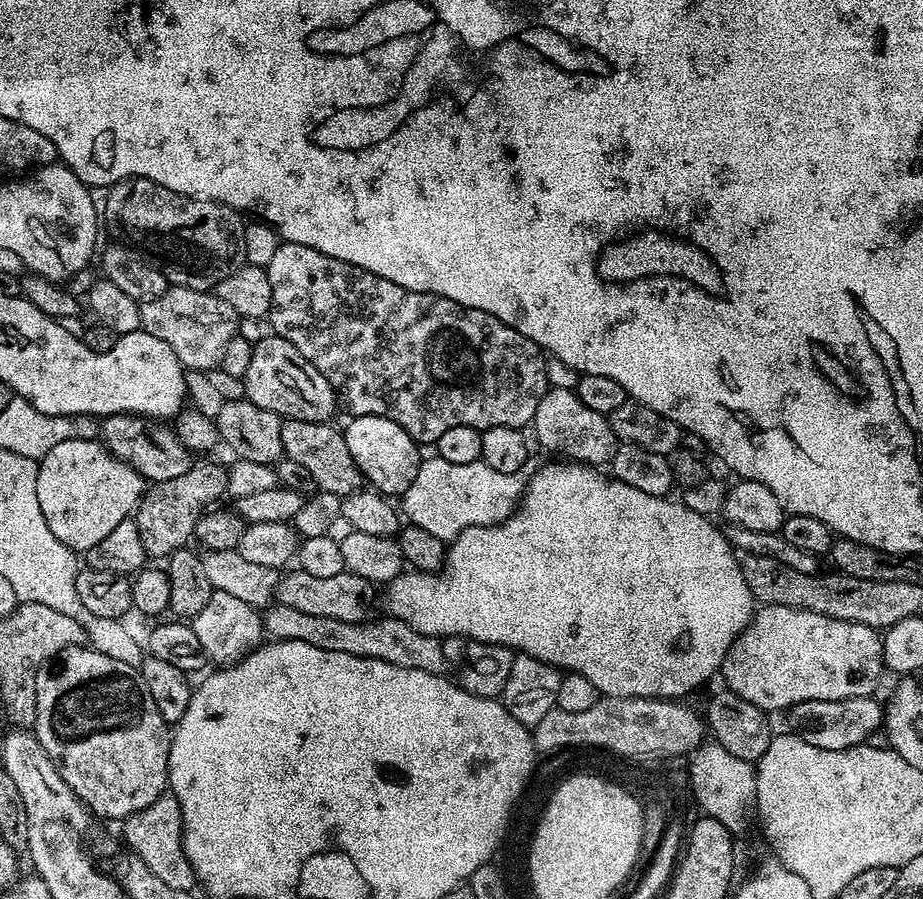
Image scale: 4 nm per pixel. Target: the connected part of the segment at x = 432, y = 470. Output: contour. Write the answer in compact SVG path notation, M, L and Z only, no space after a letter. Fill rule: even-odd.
M439 456L433 460L421 462L414 476L414 482L401 497L400 508L409 523L422 527L422 530L429 531L439 540L451 542L468 528L504 523L517 510L524 490L528 487L529 479L527 471L501 474L491 466L486 466L481 459L474 462L449 462Z

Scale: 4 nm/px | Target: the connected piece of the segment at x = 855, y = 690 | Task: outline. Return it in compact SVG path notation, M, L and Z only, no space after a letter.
M769 604L753 615L748 627L740 633L740 639L732 644L724 660L722 677L727 691L754 702L766 714L783 713L798 702L815 700L849 700L859 696L872 696L880 672L884 667L884 642L881 633L858 622L846 622L830 618L826 614L814 614L810 610Z

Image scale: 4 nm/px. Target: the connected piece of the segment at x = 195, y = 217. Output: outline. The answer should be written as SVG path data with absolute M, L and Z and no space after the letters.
M131 176L128 180L119 180L118 183L111 185L107 189L104 204L102 200L102 216L108 219L108 224L117 232L121 241L127 242L131 247L135 248L141 254L147 254L152 263L156 265L156 269L167 278L169 285L177 288L189 288L190 290L198 290L199 292L206 292L215 289L218 282L222 282L222 278L230 278L230 274L234 274L234 270L244 267L246 261L244 255L246 254L246 234L244 233L244 226L246 223L245 217L237 212L235 208L219 204L213 200L199 200L193 196L183 196L174 190L166 190L166 186L158 186L158 182L150 182L141 176Z

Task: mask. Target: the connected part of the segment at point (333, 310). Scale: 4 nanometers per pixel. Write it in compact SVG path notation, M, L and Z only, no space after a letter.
M282 242L278 250L274 250L274 258L270 258L267 266L267 274L270 278L270 294L272 295L272 309L266 317L267 323L272 323L271 331L283 339L293 343L314 366L325 376L327 382L336 392L336 399L348 411L349 417L354 416L385 416L410 434L410 438L417 445L422 443L434 443L446 430L453 426L470 426L471 428L485 429L494 426L510 426L523 429L531 425L534 414L538 410L538 402L549 390L546 378L546 366L548 365L544 349L539 348L526 334L518 334L506 322L486 314L482 310L474 310L462 306L445 296L419 292L418 290L406 290L406 286L398 286L398 282L390 282L378 274L370 274L370 270L362 270L350 262L338 262L338 258L330 258L330 254L322 254L310 246L290 244Z

